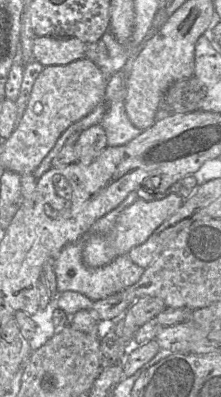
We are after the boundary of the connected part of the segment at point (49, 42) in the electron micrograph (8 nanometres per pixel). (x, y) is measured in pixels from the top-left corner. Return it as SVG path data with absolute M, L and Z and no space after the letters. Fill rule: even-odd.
M36 36L33 40L33 58L44 67L67 65L85 58L87 44L77 38Z

